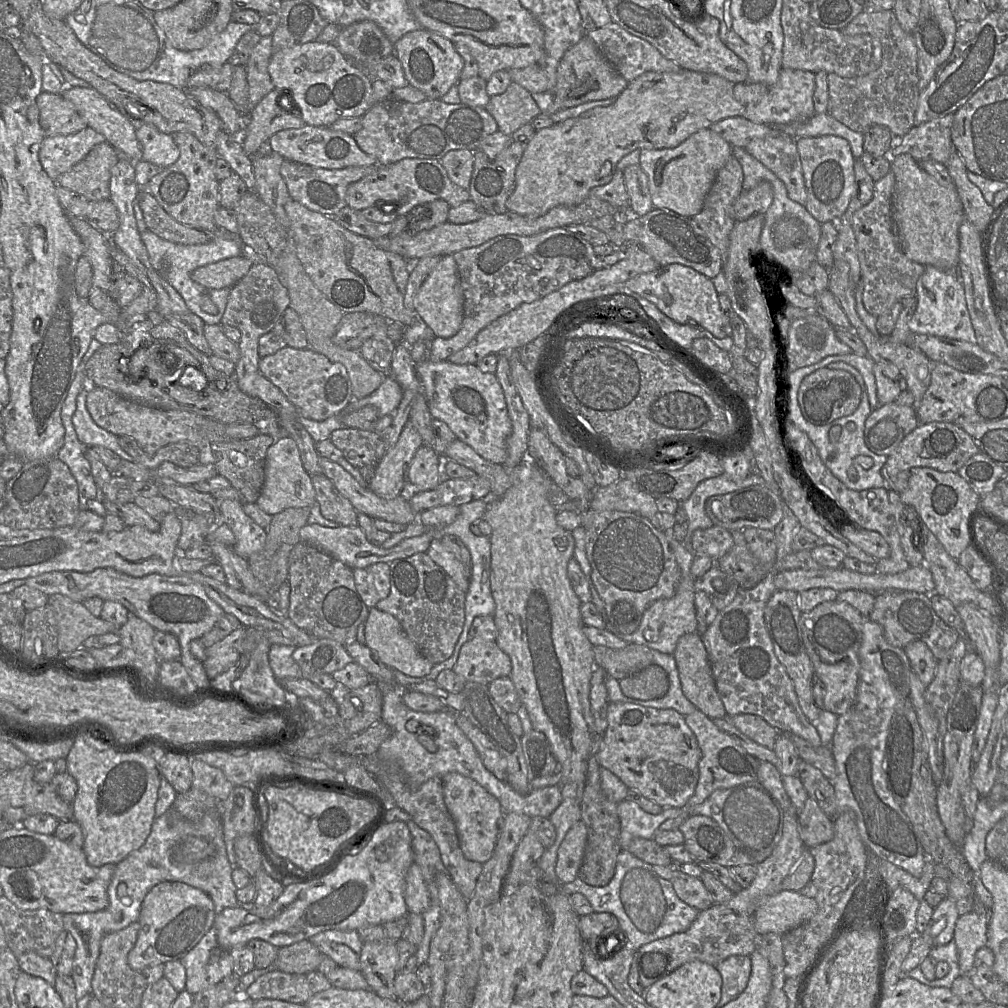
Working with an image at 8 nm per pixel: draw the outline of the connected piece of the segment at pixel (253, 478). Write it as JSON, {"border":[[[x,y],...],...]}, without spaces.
{"border":[[[258,434],[249,439],[213,442],[212,450],[220,451],[222,459],[214,464],[217,473],[225,477],[241,495],[244,503],[256,503],[265,481],[265,463],[268,448],[274,443],[268,434]]]}

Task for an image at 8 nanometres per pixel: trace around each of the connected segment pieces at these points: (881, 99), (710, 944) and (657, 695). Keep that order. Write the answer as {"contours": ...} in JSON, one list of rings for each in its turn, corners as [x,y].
{"contours":[[[[864,10],[840,31],[846,35],[868,34],[879,39],[882,61],[879,68],[863,76],[844,78],[828,73],[827,113],[855,132],[864,134],[873,125],[881,125],[890,130],[895,141],[901,139],[915,126],[914,116],[920,95],[918,51],[912,33],[901,27],[893,10]]],[[[784,814],[781,839],[770,856],[756,865],[756,876],[749,887],[742,888],[726,903],[713,904],[710,908],[699,911],[686,931],[654,940],[638,949],[635,957],[638,956],[639,978],[644,990],[681,965],[693,960],[717,966],[719,962],[732,955],[750,956],[757,948],[759,936],[754,927],[756,909],[764,899],[778,893],[778,886],[789,874],[805,848],[799,834],[798,815]]],[[[652,664],[619,683],[626,696],[644,701],[663,698],[670,685],[667,672],[657,664]]]]}

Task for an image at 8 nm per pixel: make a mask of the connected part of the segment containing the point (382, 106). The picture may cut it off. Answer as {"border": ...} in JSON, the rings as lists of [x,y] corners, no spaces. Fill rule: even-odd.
{"border":[[[393,98],[375,103],[362,117],[362,127],[353,135],[358,147],[377,159],[378,165],[390,165],[406,158],[441,160],[453,150],[475,152],[481,141],[496,132],[498,125],[484,107],[447,104],[442,100],[426,99],[419,103]]]}

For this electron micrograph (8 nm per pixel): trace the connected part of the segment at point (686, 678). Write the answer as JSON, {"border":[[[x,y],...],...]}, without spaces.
{"border":[[[697,632],[682,635],[673,656],[685,697],[711,719],[725,718],[727,712],[718,695],[701,635]]]}

